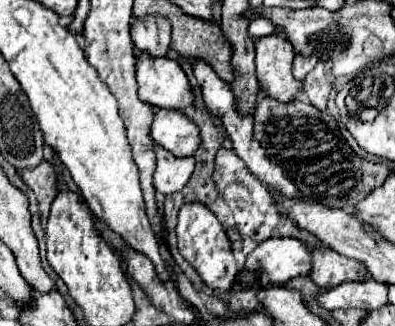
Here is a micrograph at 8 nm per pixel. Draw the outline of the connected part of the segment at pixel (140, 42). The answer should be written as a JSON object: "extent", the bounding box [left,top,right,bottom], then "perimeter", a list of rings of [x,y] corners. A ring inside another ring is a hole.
{"extent":[131,16,171,58],"perimeter":[[[161,16],[133,20],[131,38],[133,38],[133,44],[139,52],[147,52],[153,58],[161,58],[169,50],[171,24]]]}

